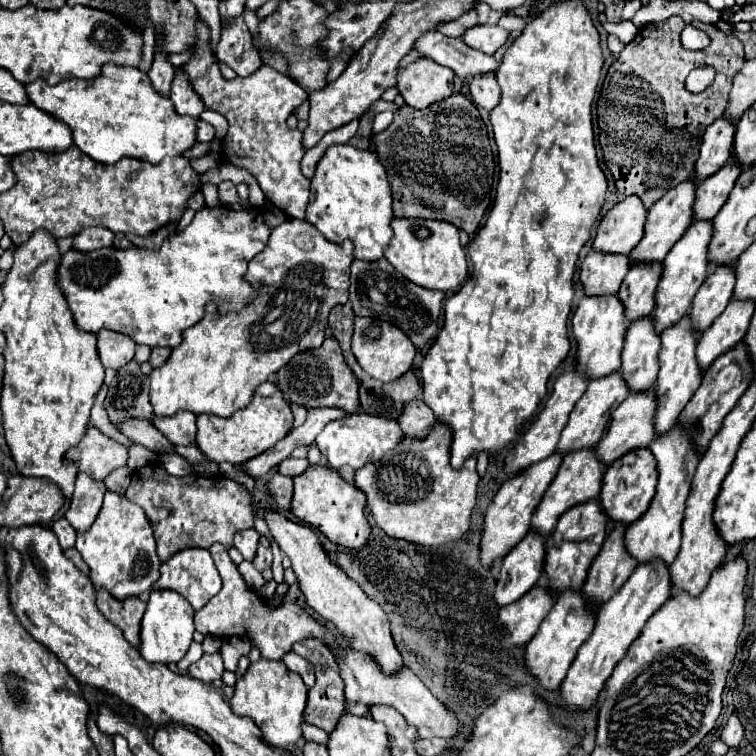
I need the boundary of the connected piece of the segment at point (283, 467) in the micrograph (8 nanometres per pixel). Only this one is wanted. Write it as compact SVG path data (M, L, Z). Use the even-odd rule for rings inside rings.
M286 458L280 466L278 466L278 472L280 474L284 474L284 476L298 476L298 474L302 474L306 468L308 468L310 464L308 464L308 460L296 460L296 458Z

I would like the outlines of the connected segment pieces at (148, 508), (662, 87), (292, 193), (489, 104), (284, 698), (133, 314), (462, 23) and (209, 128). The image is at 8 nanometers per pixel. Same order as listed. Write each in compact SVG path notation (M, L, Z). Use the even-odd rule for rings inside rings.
M154 462L134 470L126 498L136 502L150 518L158 544L158 558L162 562L184 548L210 548L214 542L220 542L224 548L232 548L234 534L254 526L248 490L226 476L204 478L190 474L176 478Z
M670 16L666 22L660 24L642 26L636 38L622 50L620 58L614 60L608 68L608 74L600 88L600 98L596 102L600 130L598 142L602 148L604 164L614 178L616 192L622 196L638 196L646 210L650 210L650 206L678 182L692 178L702 136L706 128L726 110L728 92L732 88L732 76L744 66L744 46L736 36L724 34L712 24L692 20L694 28L700 28L710 36L708 48L692 52L684 50L680 44L680 32L684 30L684 26L686 22L680 16ZM698 66L712 66L716 70L716 80L708 90L694 96L684 88L684 78L692 68Z
M198 18L196 42L188 48L188 52L192 52L192 56L180 68L190 80L190 86L208 110L214 110L228 120L220 162L248 170L258 180L264 196L276 208L290 218L302 220L310 196L310 180L306 180L300 172L300 160L304 156L302 132L290 130L286 120L308 98L308 94L268 64L262 64L247 78L225 79L210 48L210 28L202 18Z
M486 74L486 76L474 76L470 80L470 96L472 102L484 110L492 110L500 104L500 88L498 82L494 78L494 74Z
M260 658L258 662L252 662L244 676L238 678L234 686L234 696L230 700L232 712L238 716L248 716L258 724L262 730L262 738L278 748L294 746L302 738L302 714L306 708L308 688L304 686L302 678L286 668L280 660L266 660Z
M252 208L252 212L232 210L232 216L228 216L228 224L216 224L216 232L206 232L206 226L208 224L198 224L198 216L194 216L194 224L188 224L182 232L170 234L158 250L136 248L126 238L116 238L110 248L102 250L68 250L60 258L56 276L58 286L62 288L66 302L70 304L70 312L74 316L76 326L92 334L96 334L102 328L108 328L130 336L136 344L146 344L150 348L176 348L182 342L182 332L202 320L204 306L208 302L220 304L222 314L230 310L236 312L244 304L248 304L254 298L256 290L250 284L246 284L242 276L246 274L248 262L264 250L270 236L270 228L264 224L264 218L256 208Z
M470 10L466 16L460 16L458 20L454 22L448 22L448 24L440 24L438 30L444 34L444 36L450 36L450 38L460 38L468 28L472 28L474 24L478 24L476 20L476 12Z
M198 120L196 122L196 142L210 142L210 140L214 140L214 126L204 120Z

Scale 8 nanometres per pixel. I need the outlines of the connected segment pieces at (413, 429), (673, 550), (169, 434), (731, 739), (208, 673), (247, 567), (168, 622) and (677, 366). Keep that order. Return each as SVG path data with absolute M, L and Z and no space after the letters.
M418 398L418 400L412 400L410 404L404 404L402 414L398 416L398 424L406 436L424 438L436 424L436 416Z
M674 426L666 436L654 438L650 444L650 450L658 462L656 496L652 500L652 506L646 510L646 514L628 526L626 548L630 548L630 556L638 556L638 564L650 564L650 562L660 560L666 566L670 566L680 548L684 504L686 504L686 498L690 492L690 482L692 482L692 476L700 462L700 456L694 450L690 434L686 430L682 430L680 426Z
M178 412L178 416L160 418L154 414L152 424L172 442L188 446L194 442L196 436L196 416L190 412Z
M732 714L732 716L728 718L728 724L724 726L724 730L720 732L720 740L726 742L726 746L736 748L736 746L740 746L742 738L744 738L744 728L742 728L738 716Z
M204 654L196 664L190 666L190 676L198 678L204 684L212 684L214 680L222 678L224 666L222 666L222 658L220 654Z
M244 560L244 562L238 566L238 570L240 570L242 578L246 580L246 584L248 584L252 590L258 590L258 588L264 584L262 574L254 568L254 564L252 564L252 562L246 562L246 560Z
M152 590L142 624L140 624L138 652L142 656L146 656L146 660L152 664L154 662L160 662L160 664L180 662L192 644L192 634L194 634L194 610L192 610L190 602L184 596L180 596L178 592Z
M684 316L674 328L668 328L666 332L660 334L660 340L662 340L662 348L658 352L660 370L658 370L658 378L654 386L654 392L658 392L658 420L654 420L656 436L658 432L666 434L676 424L676 418L680 416L680 412L692 398L694 390L702 382L702 372L696 364L696 338L698 336L694 334L694 328L688 316Z

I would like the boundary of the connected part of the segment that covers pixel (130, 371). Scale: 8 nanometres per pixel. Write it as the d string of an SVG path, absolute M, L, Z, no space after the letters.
M130 360L116 372L116 378L108 386L106 394L106 412L112 424L118 424L124 418L150 418L152 406L148 400L150 392L150 378L142 374L140 364Z

